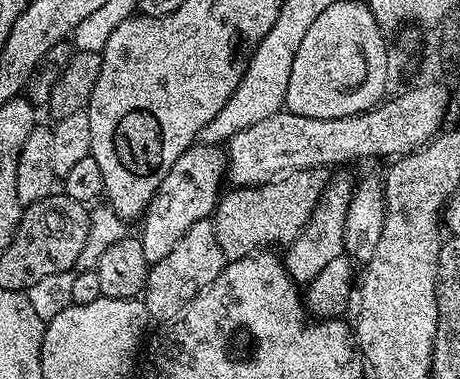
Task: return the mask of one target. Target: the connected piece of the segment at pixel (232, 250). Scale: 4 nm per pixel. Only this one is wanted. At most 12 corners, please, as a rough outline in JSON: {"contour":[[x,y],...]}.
{"contour":[[293,171],[228,190],[213,222],[224,260],[289,245],[329,175]]}

